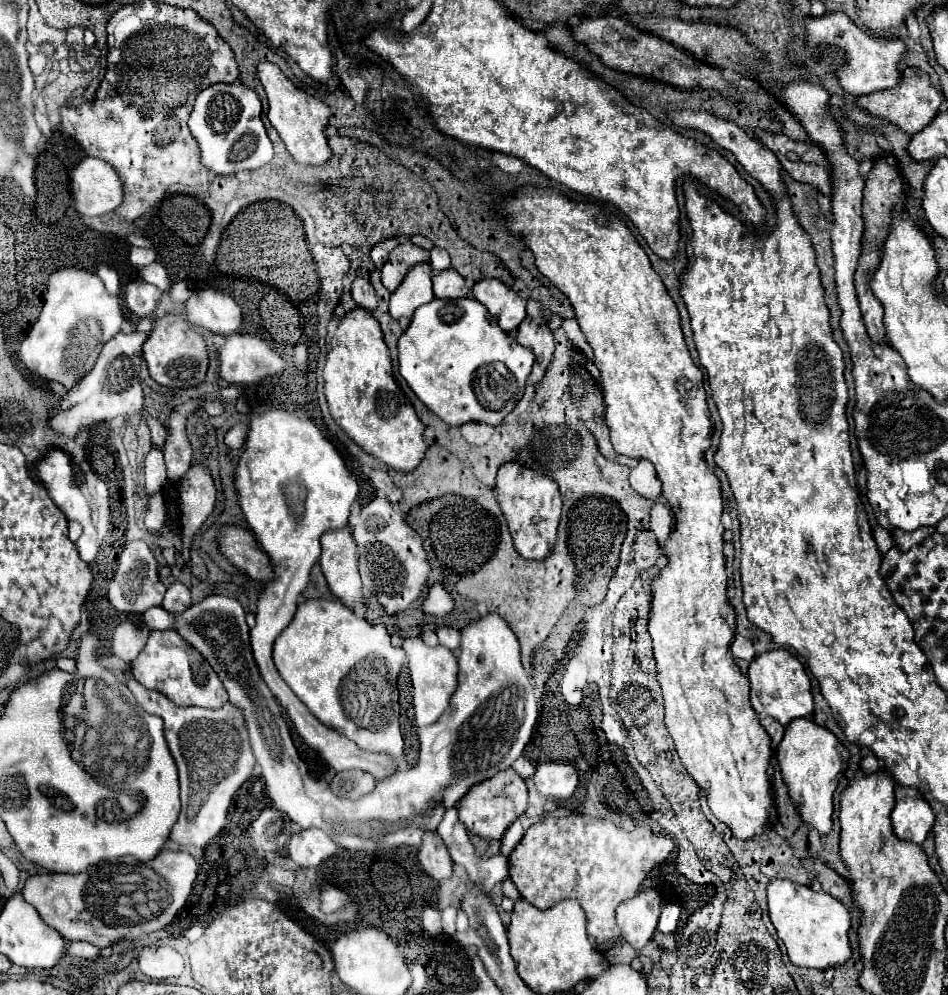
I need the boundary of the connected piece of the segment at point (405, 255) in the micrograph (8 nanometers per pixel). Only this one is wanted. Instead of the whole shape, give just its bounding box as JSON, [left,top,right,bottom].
[381,242,429,292]

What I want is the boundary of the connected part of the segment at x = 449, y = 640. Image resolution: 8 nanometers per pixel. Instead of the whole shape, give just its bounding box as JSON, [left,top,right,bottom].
[439,626,461,652]

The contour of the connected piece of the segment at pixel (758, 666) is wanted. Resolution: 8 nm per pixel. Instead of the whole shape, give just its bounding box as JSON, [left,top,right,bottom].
[747,648,813,726]

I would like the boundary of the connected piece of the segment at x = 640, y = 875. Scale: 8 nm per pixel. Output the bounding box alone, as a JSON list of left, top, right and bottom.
[509,814,673,944]

